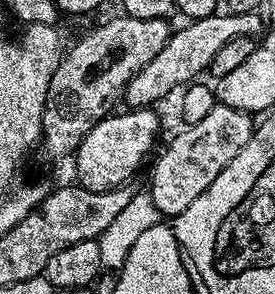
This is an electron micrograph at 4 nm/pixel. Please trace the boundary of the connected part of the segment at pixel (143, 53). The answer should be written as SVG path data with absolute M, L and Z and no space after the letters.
M128 16L113 18L102 26L94 28L90 34L85 34L73 47L66 49L61 56L61 62L51 76L51 84L47 88L47 100L43 104L43 120L41 121L40 145L53 158L65 158L76 155L81 141L99 124L99 120L108 118L116 102L122 101L127 84L142 70L159 52L163 44L167 44L171 33L170 23L164 18L155 20L139 20Z

